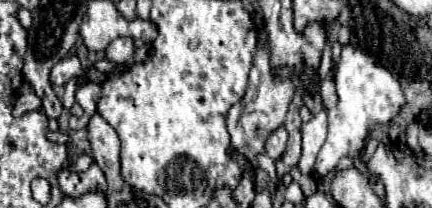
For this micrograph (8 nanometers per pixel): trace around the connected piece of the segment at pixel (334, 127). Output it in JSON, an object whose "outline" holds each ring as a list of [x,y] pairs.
{"outline":[[[344,46],[342,56],[338,62],[336,72],[336,106],[328,110],[328,138],[318,152],[314,172],[320,176],[320,180],[332,172],[342,156],[362,156],[362,148],[368,142],[368,134],[376,124],[390,124],[396,116],[400,116],[406,98],[402,92],[400,82],[382,68],[372,56],[362,52],[354,46]]]}

